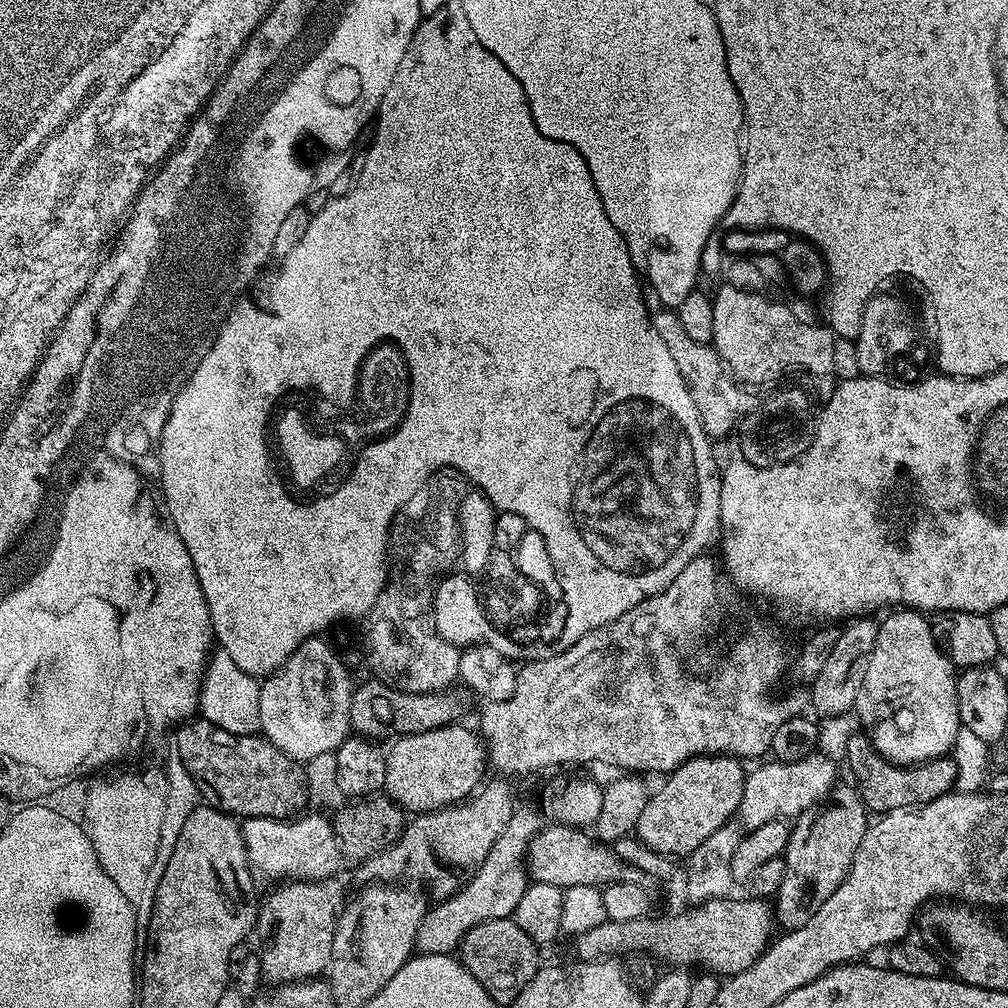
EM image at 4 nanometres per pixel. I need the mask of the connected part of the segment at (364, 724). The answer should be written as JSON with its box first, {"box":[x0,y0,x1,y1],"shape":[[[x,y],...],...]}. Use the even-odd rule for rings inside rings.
{"box":[350,679,472,738],"shape":[[[387,679],[368,680],[362,686],[357,685],[352,693],[350,706],[351,729],[363,737],[380,738],[387,732],[396,732],[397,737],[410,734],[422,734],[426,730],[445,728],[447,724],[463,721],[464,715],[472,708],[472,696],[461,686],[444,688],[441,692],[408,692]]]}

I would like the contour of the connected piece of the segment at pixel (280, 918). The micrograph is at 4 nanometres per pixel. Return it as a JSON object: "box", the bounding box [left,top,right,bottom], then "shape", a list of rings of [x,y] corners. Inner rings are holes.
{"box":[260,878,342,986],"shape":[[[292,878],[277,883],[268,901],[263,901],[263,915],[268,915],[269,922],[276,924],[272,945],[268,953],[263,953],[260,962],[265,981],[273,980],[271,983],[279,986],[294,984],[298,980],[320,978],[327,973],[328,964],[332,961],[336,918],[342,904],[340,888],[332,883],[336,882]]]}

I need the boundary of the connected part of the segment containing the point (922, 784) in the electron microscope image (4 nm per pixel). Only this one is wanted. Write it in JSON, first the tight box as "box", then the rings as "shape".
{"box":[843,734,957,814],"shape":[[[853,734],[846,744],[843,759],[848,760],[848,768],[852,771],[851,783],[864,801],[865,809],[872,814],[887,814],[906,806],[934,802],[934,798],[942,798],[956,787],[957,766],[951,755],[939,756],[925,764],[895,764],[878,754],[869,736]]]}

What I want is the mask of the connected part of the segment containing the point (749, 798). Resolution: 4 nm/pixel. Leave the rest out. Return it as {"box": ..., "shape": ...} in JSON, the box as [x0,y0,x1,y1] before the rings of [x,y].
{"box":[738,750,838,830],"shape":[[[820,750],[798,762],[784,762],[775,758],[769,761],[769,764],[758,765],[753,772],[751,769],[744,778],[744,793],[738,820],[748,830],[771,820],[801,816],[805,810],[819,804],[838,783],[837,761]]]}

